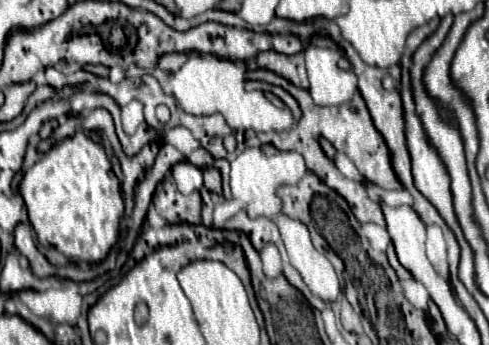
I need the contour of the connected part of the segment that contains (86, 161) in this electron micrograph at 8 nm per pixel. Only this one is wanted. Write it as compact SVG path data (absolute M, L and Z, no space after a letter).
M77 131L73 137L53 145L51 151L27 169L19 193L41 247L55 247L75 263L95 263L103 261L115 245L119 219L123 215L121 185L103 145L93 141L87 133Z

